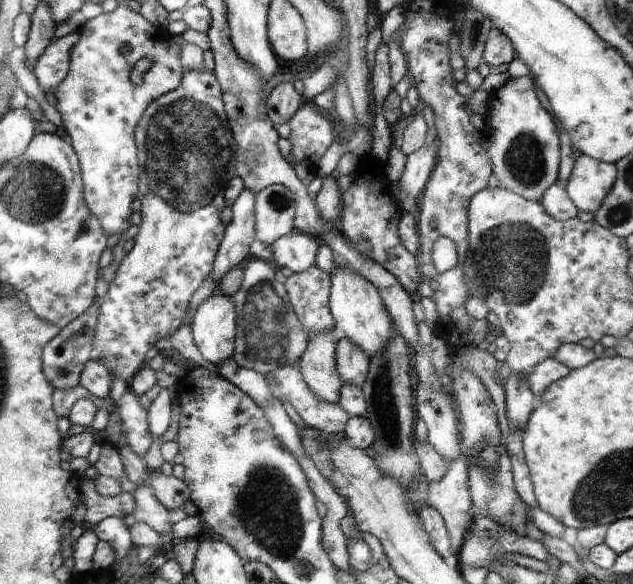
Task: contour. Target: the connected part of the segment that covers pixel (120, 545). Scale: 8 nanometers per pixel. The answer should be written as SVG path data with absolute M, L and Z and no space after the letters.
M104 518L99 524L88 530L95 532L99 541L103 540L111 545L111 548L115 550L117 561L123 560L129 553L132 532L125 528L125 524L119 518Z

